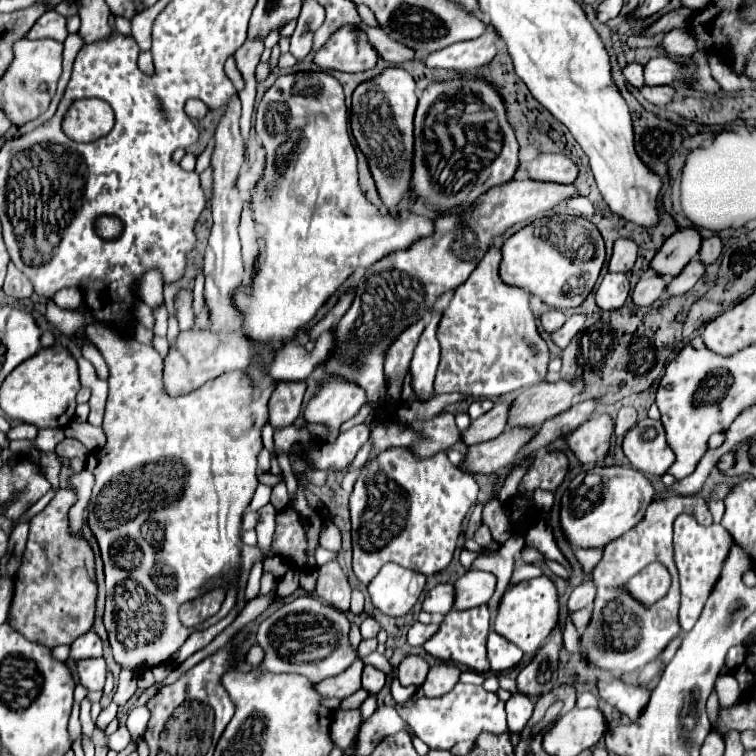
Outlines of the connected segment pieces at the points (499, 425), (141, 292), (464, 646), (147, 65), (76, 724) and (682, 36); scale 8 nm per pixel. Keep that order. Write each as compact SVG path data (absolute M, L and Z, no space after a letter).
M501 400L487 414L483 414L477 420L471 420L469 428L461 432L461 442L467 446L473 446L473 444L481 444L485 440L497 438L507 426L509 406L511 406L509 400Z
M153 268L153 270L147 270L139 282L137 282L137 296L149 306L149 308L155 308L163 302L163 274L161 270Z
M487 604L477 606L477 608L469 608L469 610L463 610L463 612L451 610L445 616L439 632L433 638L429 638L423 644L423 648L443 662L465 664L471 670L485 674L485 672L489 672L489 660L487 660L487 654L485 654L485 642L487 642L487 634L489 634L489 618L491 618L491 614L489 614Z
M150 51L140 52L137 60L137 65L141 71L148 75L154 74L154 64Z
M79 702L73 704L73 712L71 712L71 720L69 720L69 734L71 740L81 736L81 722L79 722Z
M681 28L681 30L665 32L661 40L661 48L665 50L667 56L687 58L697 50L697 44L695 44L695 38L685 28Z

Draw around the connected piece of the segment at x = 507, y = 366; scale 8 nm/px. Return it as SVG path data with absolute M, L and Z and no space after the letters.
M491 244L477 270L455 290L449 308L443 312L437 330L441 362L435 376L435 394L461 392L495 398L545 380L549 350L529 310L529 292L501 282L499 260L501 250Z

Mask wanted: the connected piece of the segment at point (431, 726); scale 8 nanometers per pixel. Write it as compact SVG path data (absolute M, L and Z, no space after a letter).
M457 684L449 694L439 698L419 698L395 706L399 716L413 728L417 738L421 738L431 750L451 750L457 742L475 742L481 732L499 734L507 730L505 704L493 694L485 692L481 686Z

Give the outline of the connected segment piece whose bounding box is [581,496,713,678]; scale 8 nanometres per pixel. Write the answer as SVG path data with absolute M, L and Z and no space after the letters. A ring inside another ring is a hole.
M673 496L665 500L655 500L645 518L625 532L621 538L605 546L601 562L593 570L593 582L597 586L595 608L591 620L581 634L581 654L587 664L593 664L605 672L615 674L617 678L631 678L641 672L649 662L653 662L667 644L681 632L679 628L679 572L673 560L673 522L679 514L693 514L701 526L709 526L711 512L703 498L697 496ZM651 562L661 562L669 568L673 584L669 594L657 602L653 608L643 608L637 600L627 596L621 586L625 580L635 576Z

